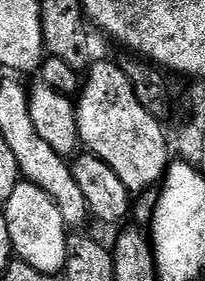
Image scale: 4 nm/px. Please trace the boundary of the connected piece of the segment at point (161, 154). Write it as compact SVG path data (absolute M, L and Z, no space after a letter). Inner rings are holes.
M99 59L90 65L76 107L81 143L116 172L130 194L142 192L153 184L154 187L161 185L172 163L166 145L167 129L158 125L159 117L154 116L149 107L140 102L132 82L117 62L110 61L109 64Z

